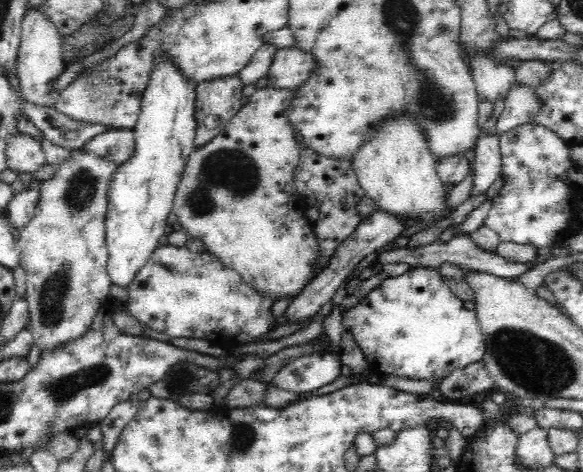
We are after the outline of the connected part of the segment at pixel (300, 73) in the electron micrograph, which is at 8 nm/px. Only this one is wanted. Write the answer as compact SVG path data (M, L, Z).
M293 47L276 48L266 78L267 87L276 89L301 88L301 83L312 76L315 59L311 55Z

